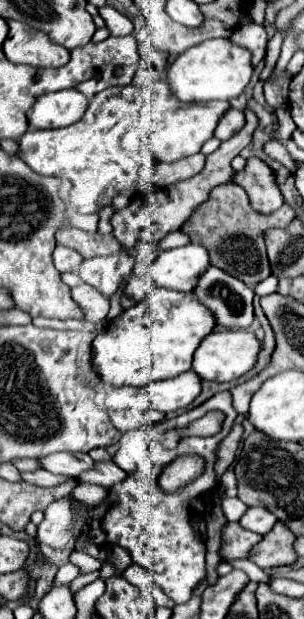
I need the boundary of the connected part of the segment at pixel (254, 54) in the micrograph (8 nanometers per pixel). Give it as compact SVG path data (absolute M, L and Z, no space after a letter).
M249 22L249 24L241 26L241 28L237 28L231 34L229 40L251 52L251 66L257 66L263 60L265 50L267 50L267 32L265 32L265 28L261 24Z

